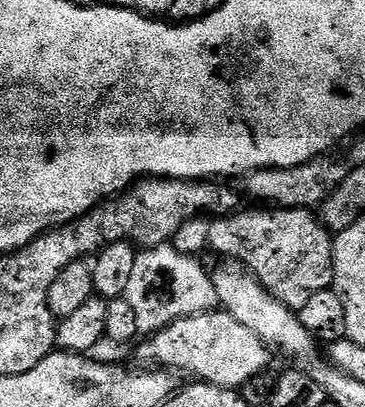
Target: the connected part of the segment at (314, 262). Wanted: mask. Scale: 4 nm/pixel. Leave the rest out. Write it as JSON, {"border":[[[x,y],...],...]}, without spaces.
{"border":[[[274,208],[262,211],[266,212],[211,219],[209,251],[219,252],[230,259],[227,261],[237,262],[243,269],[249,270],[273,300],[278,300],[288,309],[297,310],[308,302],[308,298],[333,285],[334,236],[311,209]]]}

